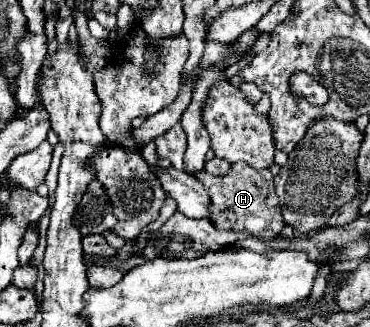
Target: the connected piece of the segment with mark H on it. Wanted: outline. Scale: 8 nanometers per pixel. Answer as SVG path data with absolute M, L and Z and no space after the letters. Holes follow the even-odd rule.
M237 162L231 166L229 174L223 178L203 174L203 178L199 180L209 190L211 222L215 222L219 230L241 230L241 232L249 230L251 234L257 234L261 238L275 238L283 230L285 222L281 218L279 200L275 194L275 182L269 170L255 170L247 166L245 162ZM247 220L257 220L257 228L255 226L249 228Z

